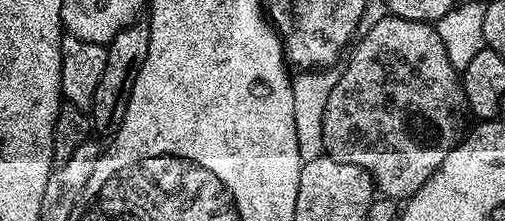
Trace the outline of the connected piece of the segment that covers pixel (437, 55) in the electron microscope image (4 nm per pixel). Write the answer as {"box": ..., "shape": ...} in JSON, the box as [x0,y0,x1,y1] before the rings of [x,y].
{"box":[324,16,469,200],"shape":[[[394,16],[379,17],[377,22],[372,27],[367,28],[362,37],[354,43],[350,54],[351,59],[348,60],[343,75],[340,73],[336,77],[335,87],[329,92],[328,103],[325,106],[324,148],[326,157],[341,160],[341,164],[357,164],[357,168],[365,168],[371,174],[378,193],[384,198],[394,198],[396,200],[412,198],[429,181],[433,172],[437,172],[437,168],[441,168],[441,160],[445,160],[445,156],[449,156],[449,152],[453,152],[453,148],[457,148],[457,144],[463,141],[468,133],[467,118],[469,119],[469,111],[460,71],[455,70],[453,64],[449,62],[449,56],[445,54],[445,44],[441,44],[441,36],[437,36],[432,23],[414,22]]]}

